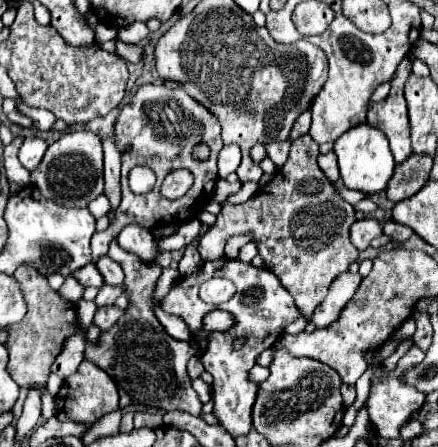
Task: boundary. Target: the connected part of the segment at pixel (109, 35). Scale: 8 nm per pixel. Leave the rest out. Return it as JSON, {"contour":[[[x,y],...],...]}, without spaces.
{"contour":[[[99,24],[99,26],[95,28],[95,32],[97,32],[97,46],[101,46],[101,44],[105,44],[107,40],[113,40],[113,38],[117,36],[117,30],[115,30],[115,28],[109,28],[109,26],[103,26],[103,24]]]}

